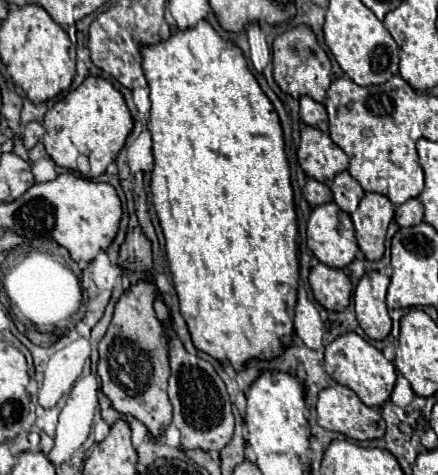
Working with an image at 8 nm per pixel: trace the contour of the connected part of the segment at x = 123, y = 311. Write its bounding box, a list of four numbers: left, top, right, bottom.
[98,280,172,438]

